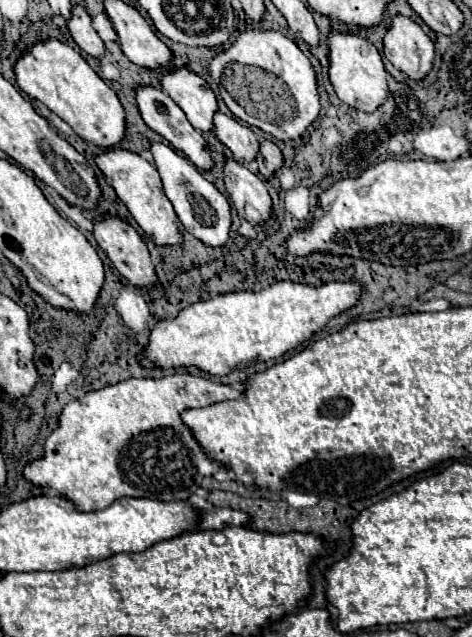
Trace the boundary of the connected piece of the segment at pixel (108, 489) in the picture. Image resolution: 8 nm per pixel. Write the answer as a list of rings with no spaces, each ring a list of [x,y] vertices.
[[[174,373],[160,379],[126,379],[116,385],[90,391],[82,399],[70,401],[64,407],[58,429],[46,439],[44,459],[26,465],[24,477],[38,487],[56,489],[62,497],[68,497],[80,511],[106,509],[120,497],[150,497],[162,501],[188,499],[204,481],[206,471],[208,475],[214,475],[222,465],[206,457],[192,431],[180,419],[180,413],[192,407],[206,407],[226,399],[240,399],[242,395],[244,391],[238,391],[230,385],[214,383],[190,373]]]

